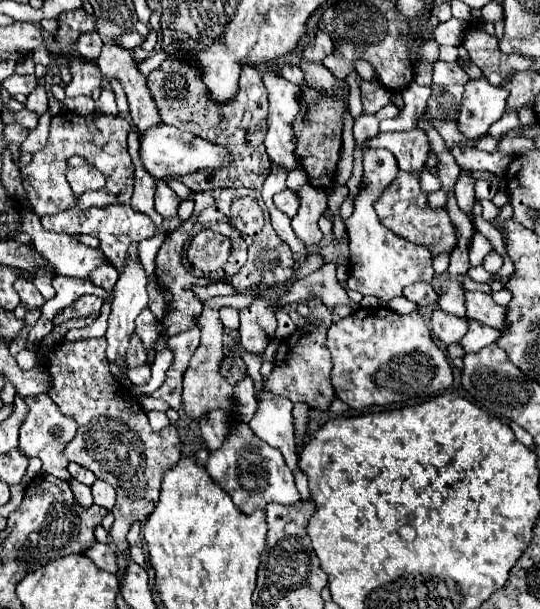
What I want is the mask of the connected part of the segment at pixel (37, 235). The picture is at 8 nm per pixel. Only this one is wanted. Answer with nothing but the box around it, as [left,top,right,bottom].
[21,207,107,277]

